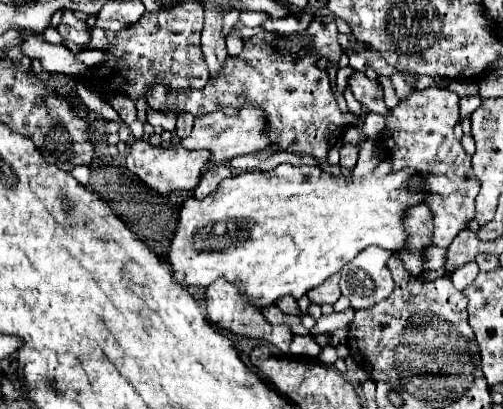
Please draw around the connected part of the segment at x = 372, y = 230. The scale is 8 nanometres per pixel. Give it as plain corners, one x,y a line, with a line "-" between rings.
282,163
272,171
240,173
224,179
210,197
202,201
190,197
182,205
178,227
174,231
172,245
168,247
170,265
174,271
186,273
188,285
208,287
216,279
224,277
226,281
236,283
252,305
268,307
284,295
300,299
330,275
338,273
370,245
378,245
388,251
400,251
406,247
406,211
424,203
428,195
426,189
410,189
410,177
410,167
386,177
356,177
352,173
326,173
316,165
308,167
290,163

